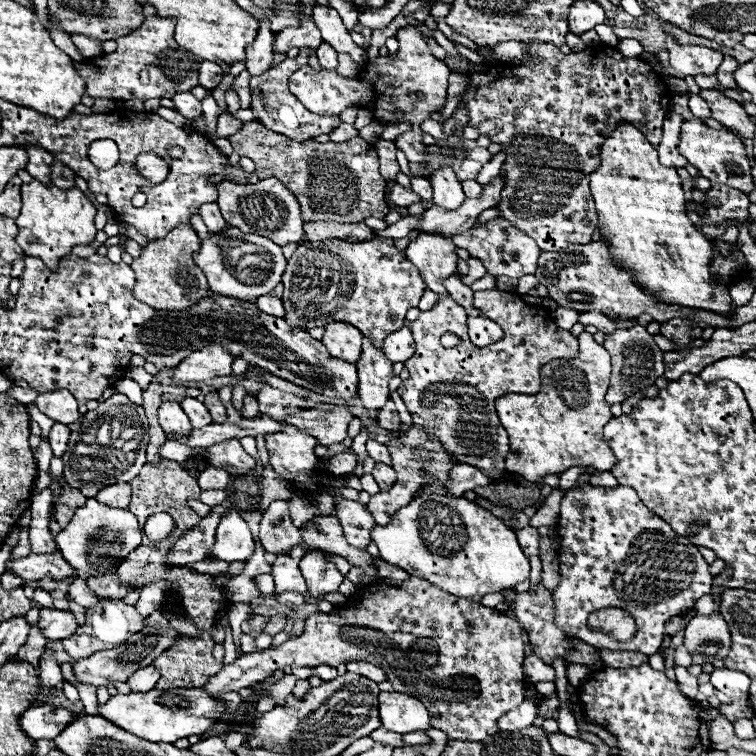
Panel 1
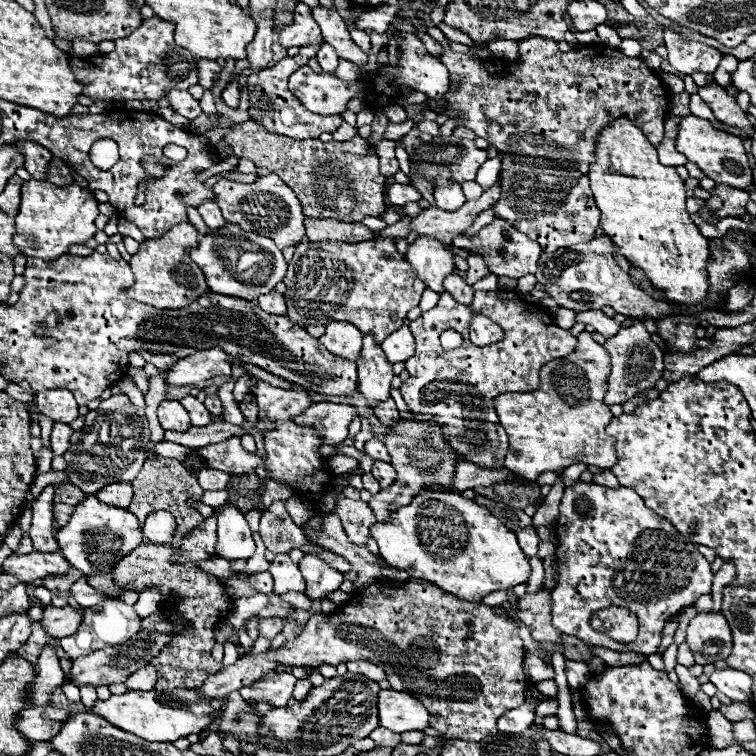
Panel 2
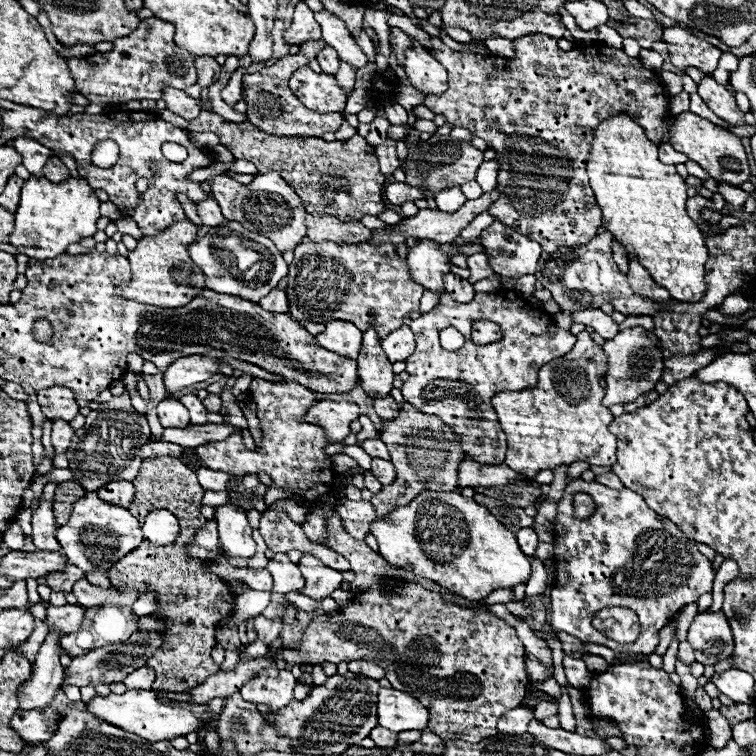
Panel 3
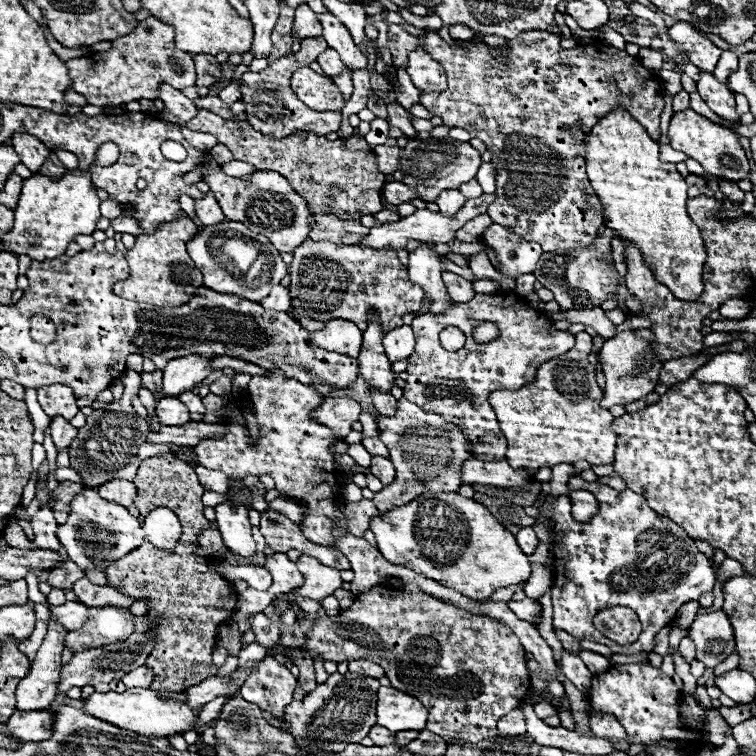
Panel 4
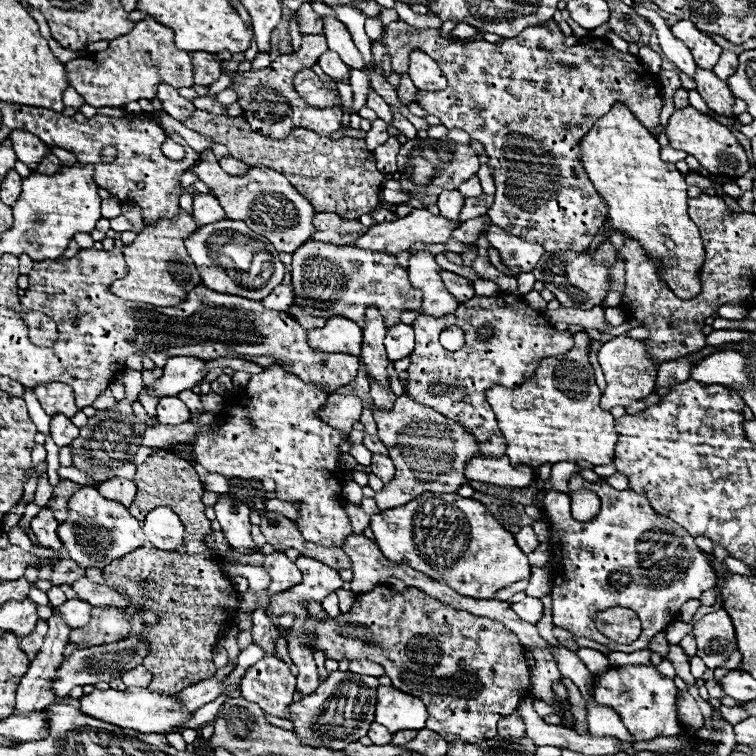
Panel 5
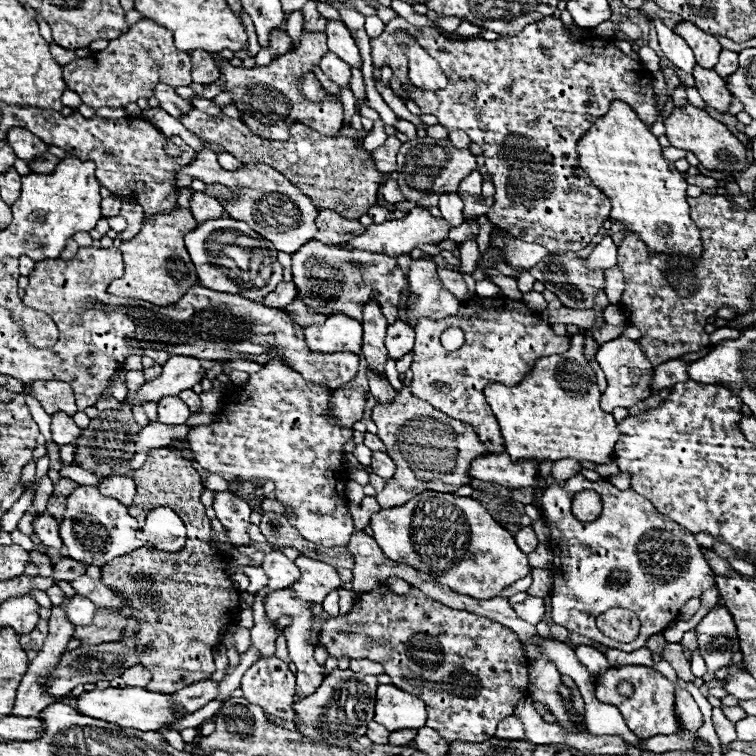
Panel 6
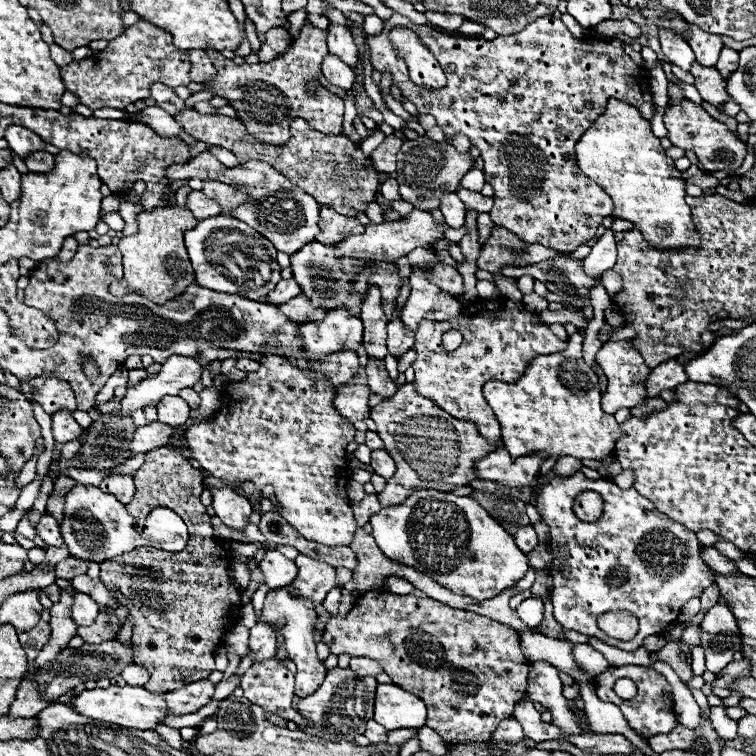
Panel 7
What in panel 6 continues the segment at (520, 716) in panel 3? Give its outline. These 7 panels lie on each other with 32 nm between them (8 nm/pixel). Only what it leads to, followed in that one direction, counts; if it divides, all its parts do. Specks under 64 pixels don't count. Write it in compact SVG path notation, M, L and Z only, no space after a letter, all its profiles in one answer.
M516 714L504 718L504 720L498 724L496 738L502 738L502 740L522 740L522 738L524 738L524 726L522 726L522 722L518 720Z

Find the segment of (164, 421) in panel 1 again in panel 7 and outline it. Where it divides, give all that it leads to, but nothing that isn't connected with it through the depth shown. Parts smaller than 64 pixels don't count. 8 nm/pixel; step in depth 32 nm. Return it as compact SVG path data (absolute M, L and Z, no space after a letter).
M164 396L158 404L158 422L162 424L184 424L190 418L190 408L180 396Z

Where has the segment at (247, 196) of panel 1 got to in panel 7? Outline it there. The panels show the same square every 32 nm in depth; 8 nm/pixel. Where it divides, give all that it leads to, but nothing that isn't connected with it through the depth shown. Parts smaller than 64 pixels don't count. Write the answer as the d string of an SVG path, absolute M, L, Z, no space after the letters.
M200 152L196 158L192 158L188 164L176 164L168 170L168 180L182 180L182 178L200 178L200 180L216 180L228 186L234 186L248 194L252 202L244 202L238 208L232 210L232 216L246 222L252 226L256 232L260 232L264 238L268 238L276 250L292 254L298 252L304 244L312 242L316 234L320 232L318 228L318 212L300 212L300 192L298 188L286 180L280 172L276 172L270 164L264 164L260 160L252 160L246 164L240 164L236 168L224 168L214 154L210 152Z

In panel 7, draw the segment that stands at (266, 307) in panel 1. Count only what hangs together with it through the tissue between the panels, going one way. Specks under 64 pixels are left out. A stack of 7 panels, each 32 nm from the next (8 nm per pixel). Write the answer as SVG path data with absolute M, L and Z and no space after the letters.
M280 280L278 286L274 288L274 292L268 294L268 302L272 306L282 306L298 294L300 294L300 286L296 284L296 280Z

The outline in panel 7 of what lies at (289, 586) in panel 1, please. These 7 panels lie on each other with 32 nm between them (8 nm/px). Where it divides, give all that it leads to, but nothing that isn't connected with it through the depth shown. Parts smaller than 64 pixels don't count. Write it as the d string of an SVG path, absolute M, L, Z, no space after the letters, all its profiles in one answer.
M268 550L264 560L260 562L260 570L264 572L266 584L270 586L270 590L276 588L284 588L288 584L292 584L292 580L296 580L298 576L298 568L292 560L288 560L284 554L280 554L278 550Z

